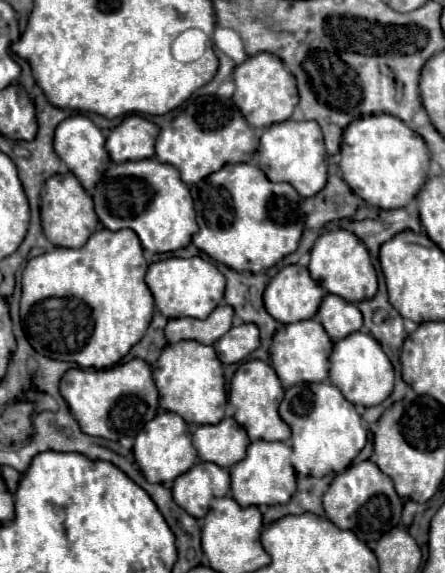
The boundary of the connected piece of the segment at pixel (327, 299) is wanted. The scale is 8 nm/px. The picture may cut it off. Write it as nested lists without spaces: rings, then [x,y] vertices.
[[[325,295],[321,301],[321,307],[317,311],[317,319],[325,327],[327,335],[333,341],[343,339],[349,333],[355,333],[363,327],[363,317],[357,305],[337,297],[337,295]]]

